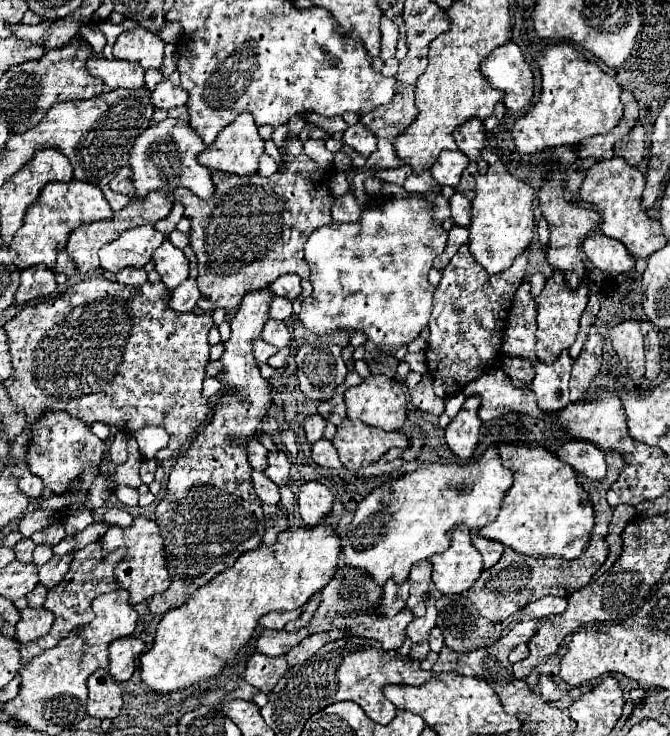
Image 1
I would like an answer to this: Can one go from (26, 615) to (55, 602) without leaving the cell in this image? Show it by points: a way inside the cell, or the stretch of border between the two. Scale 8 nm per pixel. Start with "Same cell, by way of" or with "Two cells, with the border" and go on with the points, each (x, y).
Two cells, with the border (21, 644), (36, 641), (36, 639), (46, 635), (52, 628), (54, 614), (51, 614), (44, 606)

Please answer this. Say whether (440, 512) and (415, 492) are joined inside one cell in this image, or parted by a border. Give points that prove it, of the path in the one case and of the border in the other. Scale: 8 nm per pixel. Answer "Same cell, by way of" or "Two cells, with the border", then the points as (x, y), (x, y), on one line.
Same cell, by way of (418, 505)

